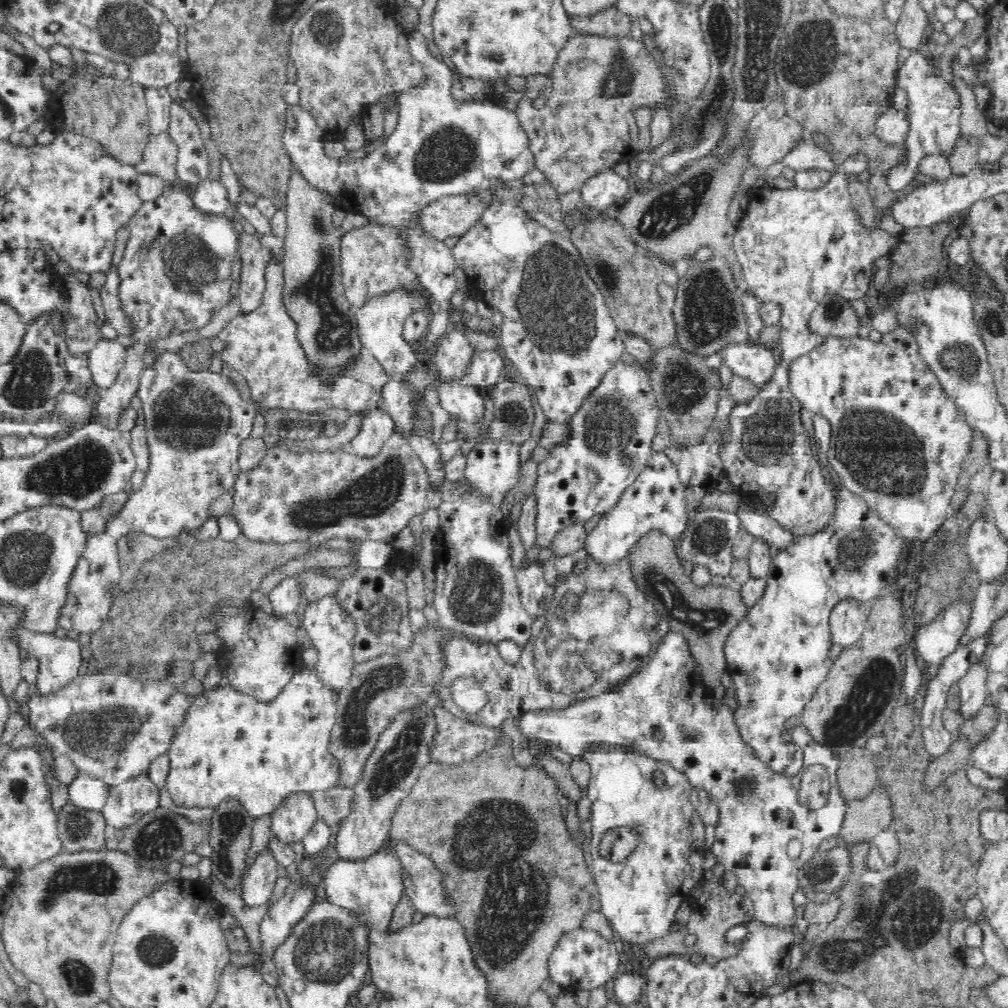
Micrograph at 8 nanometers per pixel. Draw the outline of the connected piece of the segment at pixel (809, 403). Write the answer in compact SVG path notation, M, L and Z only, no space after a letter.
M898 326L894 331L884 334L880 342L874 342L868 338L828 337L820 346L813 348L806 355L799 356L787 364L789 389L792 396L798 400L801 408L806 408L815 415L822 415L832 425L832 438L827 459L838 474L838 482L841 488L853 492L858 498L873 509L879 520L890 526L896 534L906 542L918 541L925 543L932 538L951 512L950 499L956 491L956 481L963 471L965 459L969 456L970 446L973 442L973 428L966 420L964 413L943 393L943 387L939 380L927 369L926 363L918 356L918 347L912 335L906 329Z

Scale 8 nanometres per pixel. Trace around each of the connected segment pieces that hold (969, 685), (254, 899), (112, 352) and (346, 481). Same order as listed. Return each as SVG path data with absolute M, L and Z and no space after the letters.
M979 663L964 678L958 681L958 686L960 687L960 708L957 711L964 721L976 718L976 714L986 705L986 676L986 666Z
M268 849L256 856L240 884L241 895L247 907L254 908L266 904L281 874L281 869Z
M100 339L86 354L94 384L103 391L110 388L124 366L126 348L115 340Z
M394 432L392 436L383 444L383 447L378 451L378 454L375 454L373 457L370 458L364 458L359 457L358 455L353 455L350 450L343 450L343 451L336 451L336 452L328 452L328 450L324 450L324 452L316 452L316 450L308 450L308 452L290 452L290 450L284 449L282 446L275 446L272 448L266 448L264 456L259 460L258 464L248 471L240 471L238 476L236 477L236 480L234 481L234 496L232 496L232 516L236 519L236 523L238 524L238 527L240 528L240 531L242 533L242 536L244 538L248 538L248 540L252 540L252 542L274 542L274 544L290 544L290 542L298 542L298 544L302 544L302 546L308 546L308 548L312 548L312 552L314 552L314 548L318 548L322 542L326 542L326 540L332 540L332 539L340 539L343 540L345 538L350 539L360 539L360 541L366 541L366 540L376 540L376 541L382 541L382 542L390 542L391 540L395 539L398 536L398 532L404 528L404 526L408 526L410 522L413 520L416 520L418 515L422 514L424 510L426 510L425 504L425 498L427 495L427 488L429 486L429 474L428 470L426 470L426 465L422 463L421 458L416 454L416 451L412 449L410 444L407 442L407 440L404 440L402 436L400 436L397 432Z

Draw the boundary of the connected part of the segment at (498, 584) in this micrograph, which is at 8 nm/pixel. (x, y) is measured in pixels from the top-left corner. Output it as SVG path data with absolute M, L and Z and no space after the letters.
M484 440L467 454L463 481L443 483L442 503L438 512L440 527L433 605L437 610L438 623L453 630L454 634L476 636L495 646L499 642L512 641L522 649L528 646L532 638L534 619L524 610L520 601L519 587L515 581L516 571L511 560L511 545L507 536L508 521L504 519L500 508L506 494L520 479L519 447L520 444L508 440Z

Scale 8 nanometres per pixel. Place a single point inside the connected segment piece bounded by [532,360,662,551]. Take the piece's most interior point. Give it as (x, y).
(621, 414)

